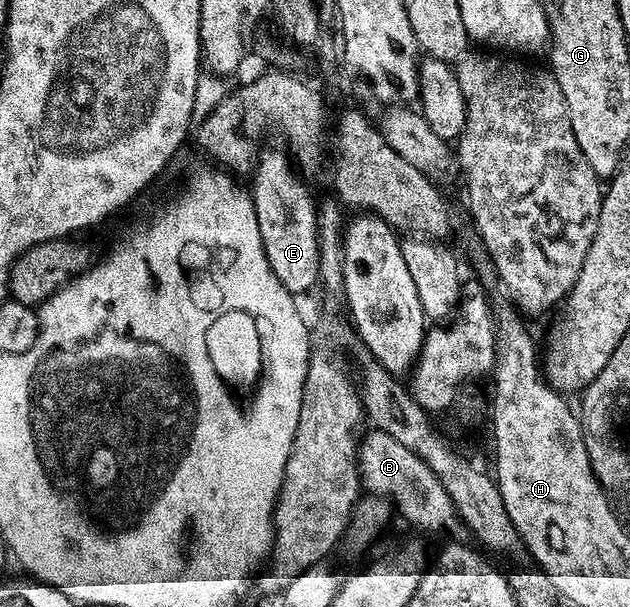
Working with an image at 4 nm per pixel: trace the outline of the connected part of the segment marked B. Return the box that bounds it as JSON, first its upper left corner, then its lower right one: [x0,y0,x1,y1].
[357,430,459,532]

